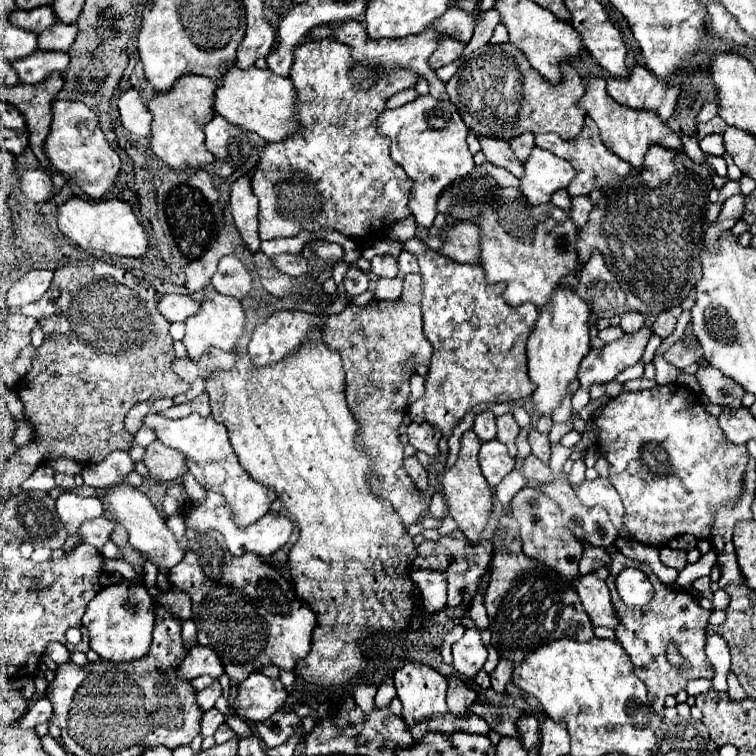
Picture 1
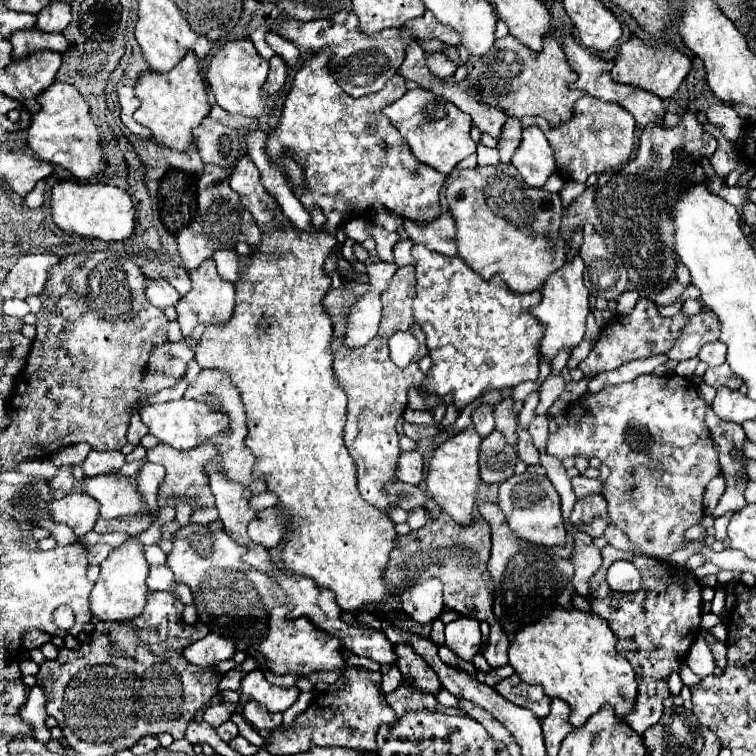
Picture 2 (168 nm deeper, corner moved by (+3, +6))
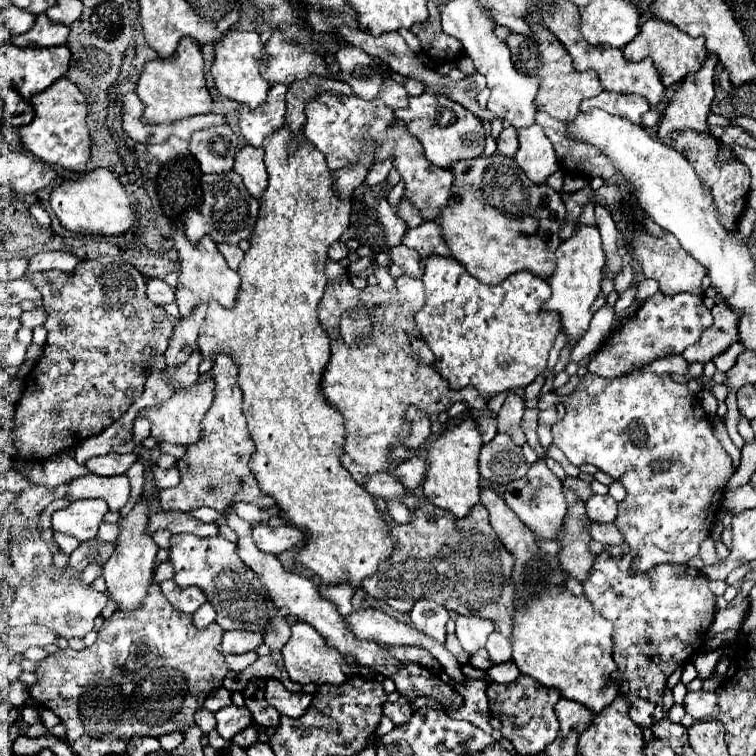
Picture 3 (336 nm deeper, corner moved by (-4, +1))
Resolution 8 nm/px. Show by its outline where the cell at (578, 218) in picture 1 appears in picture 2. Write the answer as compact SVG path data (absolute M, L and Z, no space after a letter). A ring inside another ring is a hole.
M565 182L563 190L561 190L561 200L563 200L563 208L569 208L573 204L573 200L585 190L585 184L579 182Z

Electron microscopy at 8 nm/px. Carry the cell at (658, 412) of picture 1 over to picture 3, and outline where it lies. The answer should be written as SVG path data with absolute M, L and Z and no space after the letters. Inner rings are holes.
M642 367L616 379L586 373L580 385L562 397L562 403L566 407L566 417L552 425L554 445L572 465L592 463L618 479L628 493L626 499L618 503L614 525L636 557L632 571L648 571L658 563L688 563L696 557L700 543L710 535L710 525L722 507L726 483L736 469L714 437L710 417L704 413L698 399L688 393L688 387L676 383L668 373L656 375Z

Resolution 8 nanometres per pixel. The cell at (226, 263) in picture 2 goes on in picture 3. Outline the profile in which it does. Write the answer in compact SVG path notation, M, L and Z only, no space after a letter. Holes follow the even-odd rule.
M220 243L218 249L222 251L222 255L224 255L224 259L228 261L228 265L230 265L232 269L238 269L238 265L240 265L240 261L242 261L242 257L244 257L244 251L242 251L238 245L230 245L230 243Z

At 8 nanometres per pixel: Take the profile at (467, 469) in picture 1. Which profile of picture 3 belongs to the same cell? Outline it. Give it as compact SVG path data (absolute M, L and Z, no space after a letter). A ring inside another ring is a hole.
M472 419L462 421L460 425L438 435L438 439L430 441L426 445L428 473L422 485L426 499L440 509L452 511L458 519L466 517L480 499L480 473L478 473L480 449L482 449L480 431Z

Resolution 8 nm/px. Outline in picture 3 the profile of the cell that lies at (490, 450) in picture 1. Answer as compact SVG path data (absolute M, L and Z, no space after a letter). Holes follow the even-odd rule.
M498 433L480 451L480 475L492 483L506 485L510 481L522 479L526 471L528 465L522 449L504 433Z

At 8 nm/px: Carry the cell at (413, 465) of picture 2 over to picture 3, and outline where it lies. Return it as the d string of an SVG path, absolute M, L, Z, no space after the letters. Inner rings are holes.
M414 455L414 457L406 459L406 461L402 461L402 463L396 467L394 475L396 475L396 479L398 479L408 491L412 491L412 489L416 489L418 485L424 483L426 469L428 469L426 461L424 461L422 457Z

